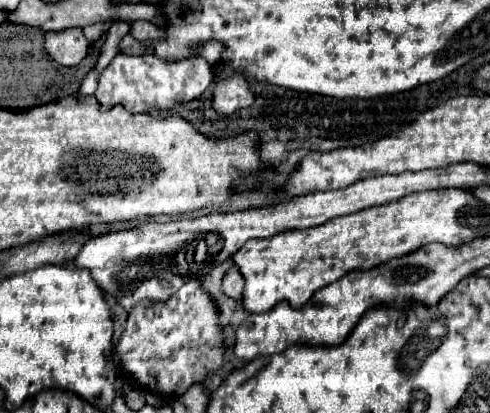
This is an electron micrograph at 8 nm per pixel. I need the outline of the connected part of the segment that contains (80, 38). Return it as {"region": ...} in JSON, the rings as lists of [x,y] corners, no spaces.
{"region":[[[81,28],[45,34],[45,50],[59,66],[77,66],[87,56],[89,42]]]}

